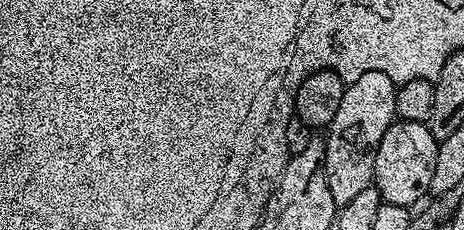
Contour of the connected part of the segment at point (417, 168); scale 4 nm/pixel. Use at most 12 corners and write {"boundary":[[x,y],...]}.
{"boundary":[[396,119],[375,151],[383,203],[430,193],[439,141],[426,124]]}

